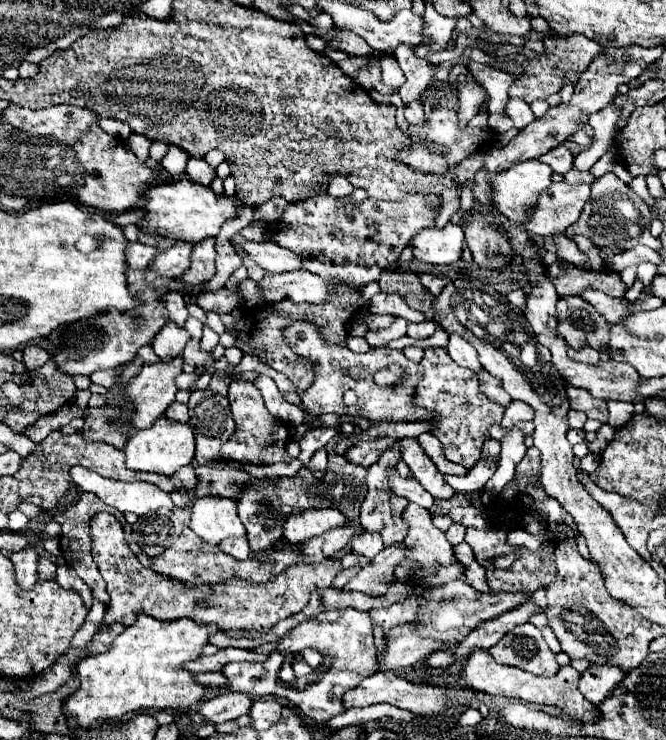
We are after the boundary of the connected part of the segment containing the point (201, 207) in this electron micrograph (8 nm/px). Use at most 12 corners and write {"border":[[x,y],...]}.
{"border":[[189,179],[143,195],[137,227],[177,241],[215,237],[243,205]]}

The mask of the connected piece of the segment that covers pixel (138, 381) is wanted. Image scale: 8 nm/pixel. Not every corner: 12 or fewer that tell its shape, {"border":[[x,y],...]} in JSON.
{"border":[[183,359],[145,363],[127,383],[131,425],[147,429],[175,401]]}

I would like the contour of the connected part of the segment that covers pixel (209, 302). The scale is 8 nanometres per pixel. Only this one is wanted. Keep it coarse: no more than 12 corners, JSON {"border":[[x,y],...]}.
{"border":[[227,287],[203,289],[197,305],[205,311],[231,313],[239,305],[239,293]]}

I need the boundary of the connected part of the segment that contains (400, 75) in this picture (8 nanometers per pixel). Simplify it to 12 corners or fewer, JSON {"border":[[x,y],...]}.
{"border":[[382,53],[381,81],[393,89],[405,83],[394,54]]}

